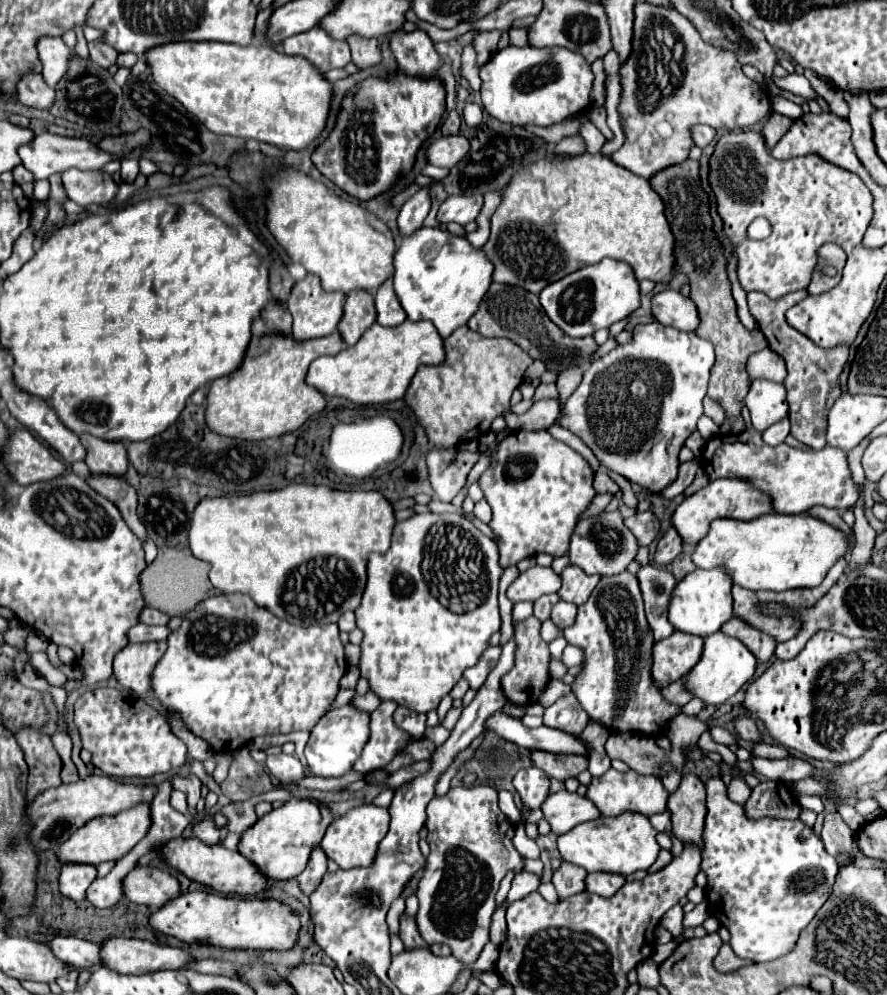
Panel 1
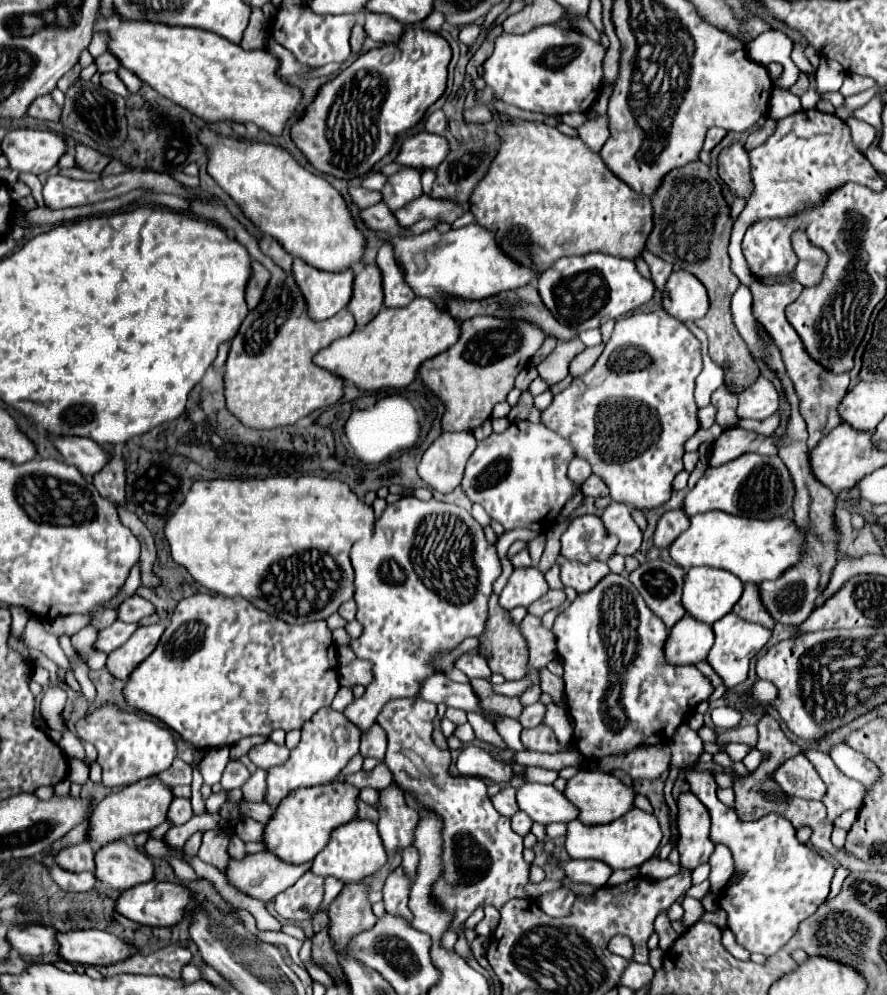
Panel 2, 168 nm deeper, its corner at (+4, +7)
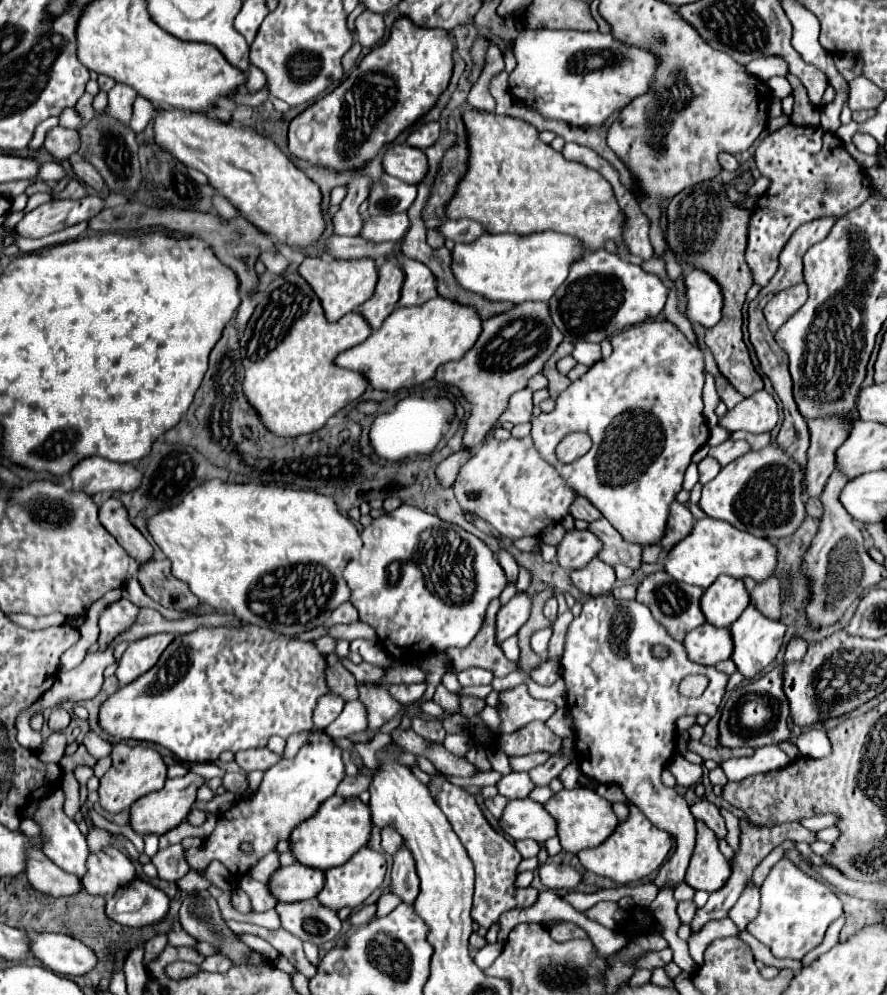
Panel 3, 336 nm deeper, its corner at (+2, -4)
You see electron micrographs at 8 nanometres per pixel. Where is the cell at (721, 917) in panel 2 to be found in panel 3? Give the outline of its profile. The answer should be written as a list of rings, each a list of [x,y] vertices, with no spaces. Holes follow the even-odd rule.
[[[740,931],[738,937],[740,937],[740,939],[752,949],[754,959],[762,961],[764,965],[772,965],[772,967],[778,967],[778,969],[782,969],[782,967],[790,967],[794,973],[798,973],[798,971],[802,969],[802,963],[800,963],[800,961],[794,961],[794,959],[776,959],[776,957],[772,957],[772,955],[768,953],[768,949],[766,949],[764,945],[760,945],[760,943],[758,943],[748,931]]]

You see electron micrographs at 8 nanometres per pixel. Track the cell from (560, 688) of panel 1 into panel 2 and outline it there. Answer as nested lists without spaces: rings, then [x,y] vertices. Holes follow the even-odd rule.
[[[550,704],[550,706],[548,706],[548,712],[546,712],[546,716],[544,716],[544,724],[548,724],[548,726],[554,730],[556,738],[558,738],[558,744],[566,746],[566,744],[572,742],[572,738],[574,738],[574,736],[572,736],[572,734],[574,734],[572,718],[568,716],[568,712],[566,712],[564,708],[560,708],[560,706],[556,706],[556,704]]]

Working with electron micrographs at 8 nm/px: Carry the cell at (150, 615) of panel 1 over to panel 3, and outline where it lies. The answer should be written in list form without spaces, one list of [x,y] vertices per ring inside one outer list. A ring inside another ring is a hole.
[[[120,599],[116,603],[112,603],[110,607],[106,607],[106,611],[100,615],[100,637],[98,637],[98,645],[106,647],[110,645],[118,635],[122,635],[124,631],[128,631],[136,617],[138,617],[138,607],[134,603],[130,603],[128,599]]]

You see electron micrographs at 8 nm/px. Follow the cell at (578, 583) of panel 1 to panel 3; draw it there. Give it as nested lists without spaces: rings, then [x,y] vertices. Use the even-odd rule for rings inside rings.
[[[592,559],[584,569],[572,571],[570,579],[572,579],[574,587],[588,597],[608,593],[616,581],[612,567],[602,563],[600,559]]]

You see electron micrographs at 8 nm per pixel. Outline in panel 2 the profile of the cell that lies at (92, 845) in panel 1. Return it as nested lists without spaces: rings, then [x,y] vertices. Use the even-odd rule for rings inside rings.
[[[152,776],[148,780],[138,780],[136,784],[126,786],[124,790],[106,796],[94,810],[90,822],[90,840],[102,844],[108,844],[116,838],[126,838],[128,834],[138,834],[138,832],[148,832],[160,826],[166,820],[170,802],[172,802],[172,786],[164,784],[158,776]]]

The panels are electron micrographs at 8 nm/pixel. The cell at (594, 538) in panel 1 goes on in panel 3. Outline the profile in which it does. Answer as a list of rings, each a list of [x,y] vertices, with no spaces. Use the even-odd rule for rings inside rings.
[[[574,529],[558,545],[556,561],[566,571],[574,571],[586,567],[592,559],[598,557],[600,551],[602,551],[602,543],[594,533]]]

